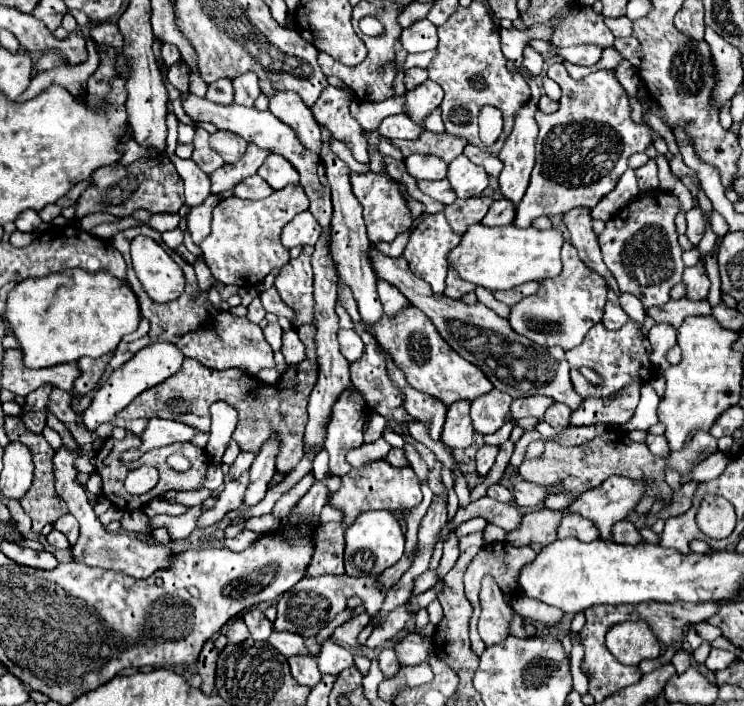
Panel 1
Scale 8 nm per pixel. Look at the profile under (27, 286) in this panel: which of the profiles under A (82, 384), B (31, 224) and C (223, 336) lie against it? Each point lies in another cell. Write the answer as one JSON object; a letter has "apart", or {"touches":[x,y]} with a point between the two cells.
{"A":{"touches":[94,357]},"B":"apart","C":{"touches":[136,298]}}

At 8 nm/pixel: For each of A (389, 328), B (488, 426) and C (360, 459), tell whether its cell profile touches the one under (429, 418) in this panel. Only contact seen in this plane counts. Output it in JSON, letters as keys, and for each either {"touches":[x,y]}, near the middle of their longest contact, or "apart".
{"A":{"touches":[408,381]},"B":"apart","C":"apart"}

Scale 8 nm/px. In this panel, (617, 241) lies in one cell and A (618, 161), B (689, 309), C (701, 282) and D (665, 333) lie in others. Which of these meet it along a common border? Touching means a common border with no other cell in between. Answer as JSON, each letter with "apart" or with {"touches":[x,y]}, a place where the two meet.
{"A":"apart","B":{"touches":[659,305]},"C":{"touches":[682,274]},"D":"apart"}

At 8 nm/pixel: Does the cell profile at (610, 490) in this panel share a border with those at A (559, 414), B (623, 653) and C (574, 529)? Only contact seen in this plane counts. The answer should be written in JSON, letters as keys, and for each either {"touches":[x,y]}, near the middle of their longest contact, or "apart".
{"A":"apart","B":"apart","C":{"touches":[587,518]}}

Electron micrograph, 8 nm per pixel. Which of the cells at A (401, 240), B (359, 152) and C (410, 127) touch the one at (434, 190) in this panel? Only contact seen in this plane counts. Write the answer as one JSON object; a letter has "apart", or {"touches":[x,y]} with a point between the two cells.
{"A":"apart","B":"apart","C":"apart"}

